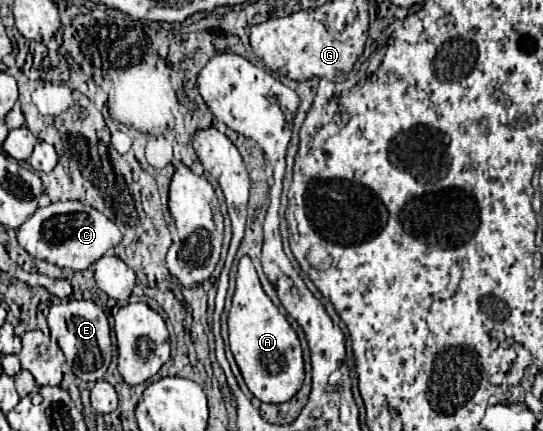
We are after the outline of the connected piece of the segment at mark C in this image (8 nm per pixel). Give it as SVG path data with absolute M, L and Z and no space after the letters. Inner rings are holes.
M56 202L44 208L38 208L20 228L18 242L34 258L48 260L60 268L70 268L74 272L86 270L94 264L108 248L116 246L122 240L118 226L108 220L102 212L86 206L82 202Z

